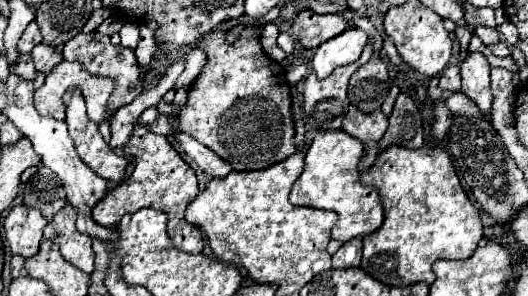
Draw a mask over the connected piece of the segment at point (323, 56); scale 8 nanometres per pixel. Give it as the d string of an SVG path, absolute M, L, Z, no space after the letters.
M349 28L339 36L323 42L311 60L317 78L327 78L337 66L347 66L359 60L363 48L367 46L367 34L359 28Z

